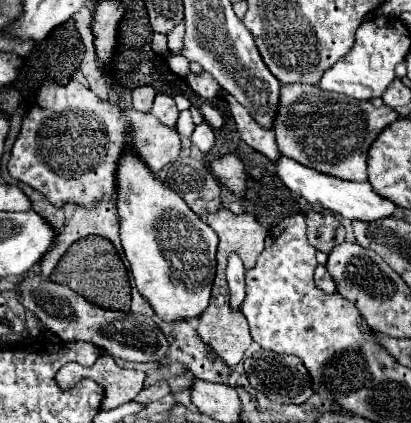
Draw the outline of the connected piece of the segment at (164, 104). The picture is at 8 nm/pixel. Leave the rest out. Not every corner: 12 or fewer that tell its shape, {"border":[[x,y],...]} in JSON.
{"border":[[166,94],[154,98],[152,114],[166,126],[176,128],[178,108]]}

